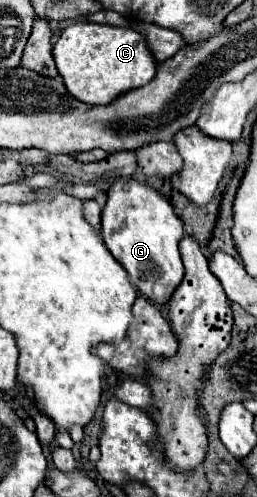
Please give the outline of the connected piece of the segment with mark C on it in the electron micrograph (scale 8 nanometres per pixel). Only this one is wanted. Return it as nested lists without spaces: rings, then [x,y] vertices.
[[[75,22],[69,28],[65,28],[53,48],[53,58],[55,58],[59,74],[65,80],[67,92],[75,96],[79,102],[85,102],[91,106],[107,104],[115,100],[119,94],[145,86],[155,76],[155,70],[157,70],[155,58],[151,50],[147,48],[145,36],[141,36],[139,32],[127,26],[109,26],[109,24],[93,24],[93,22]]]

